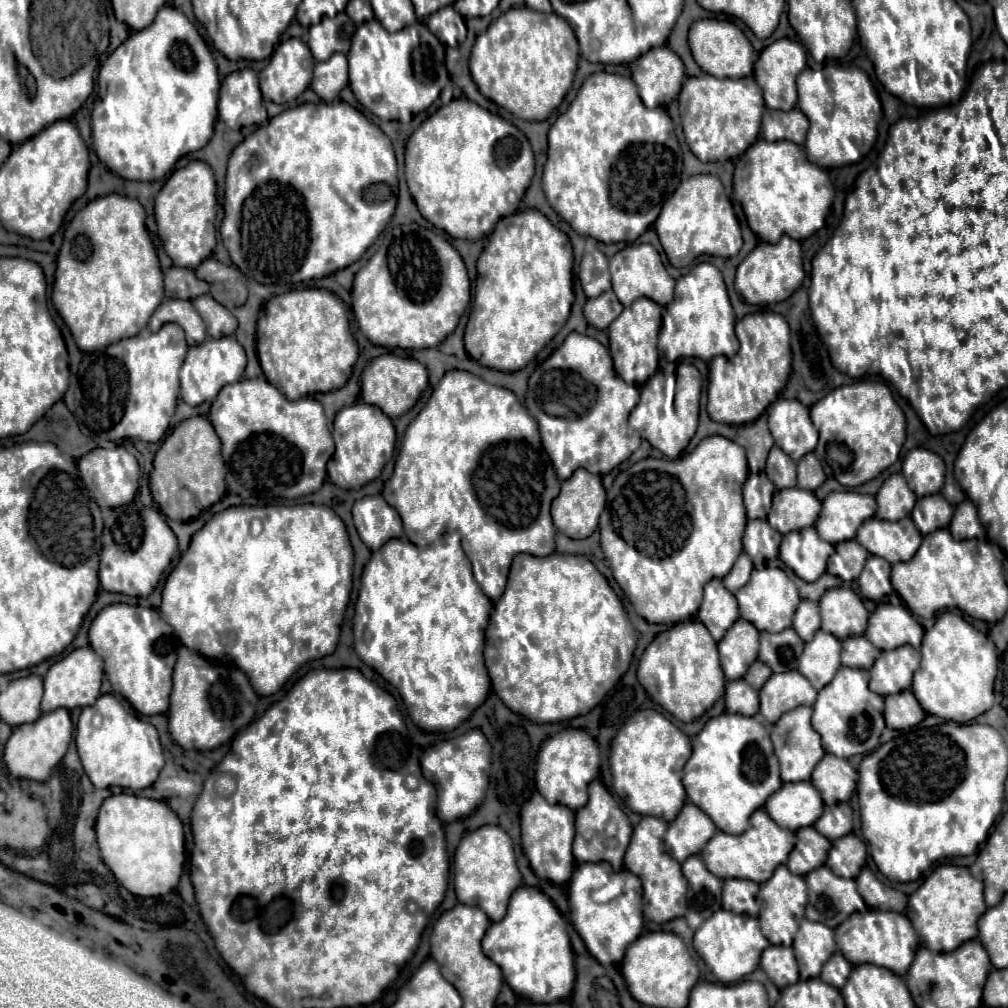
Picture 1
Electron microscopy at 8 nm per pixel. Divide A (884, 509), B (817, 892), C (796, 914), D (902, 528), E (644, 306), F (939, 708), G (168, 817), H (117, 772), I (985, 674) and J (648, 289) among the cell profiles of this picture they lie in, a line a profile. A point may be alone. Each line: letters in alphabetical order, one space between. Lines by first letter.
A
B
C
D
E
F I
G
H
J

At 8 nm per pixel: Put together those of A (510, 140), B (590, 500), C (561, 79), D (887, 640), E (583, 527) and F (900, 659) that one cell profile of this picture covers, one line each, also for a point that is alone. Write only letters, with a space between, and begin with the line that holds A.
A
B E
C
D
F

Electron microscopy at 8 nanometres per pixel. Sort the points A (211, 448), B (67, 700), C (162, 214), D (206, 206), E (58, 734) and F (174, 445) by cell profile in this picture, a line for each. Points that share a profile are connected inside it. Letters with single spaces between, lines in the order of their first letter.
A F
B
C D
E

